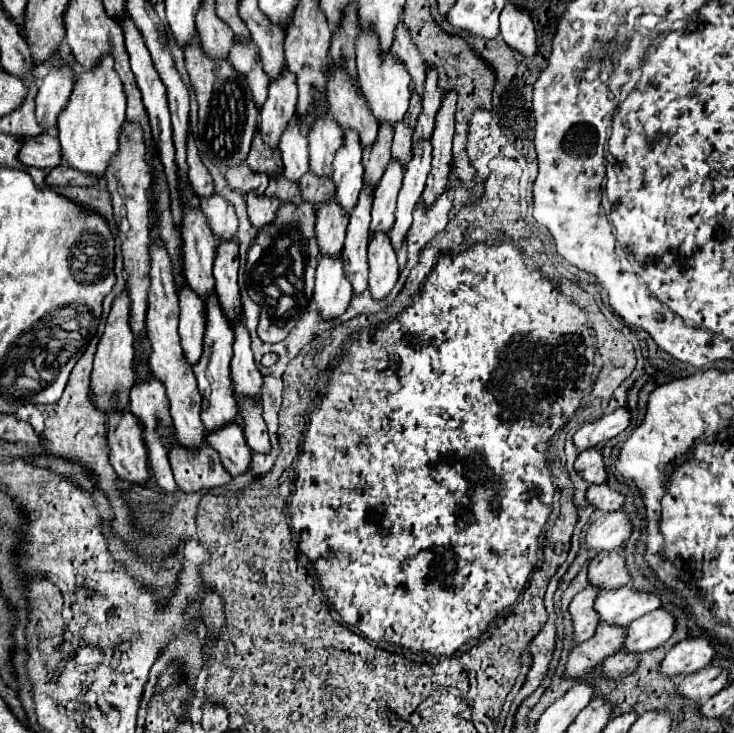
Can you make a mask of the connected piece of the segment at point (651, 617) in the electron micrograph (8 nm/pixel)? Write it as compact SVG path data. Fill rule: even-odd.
M656 608L628 626L624 648L634 652L658 648L674 634L674 628L676 616L672 612L666 612L664 608Z

